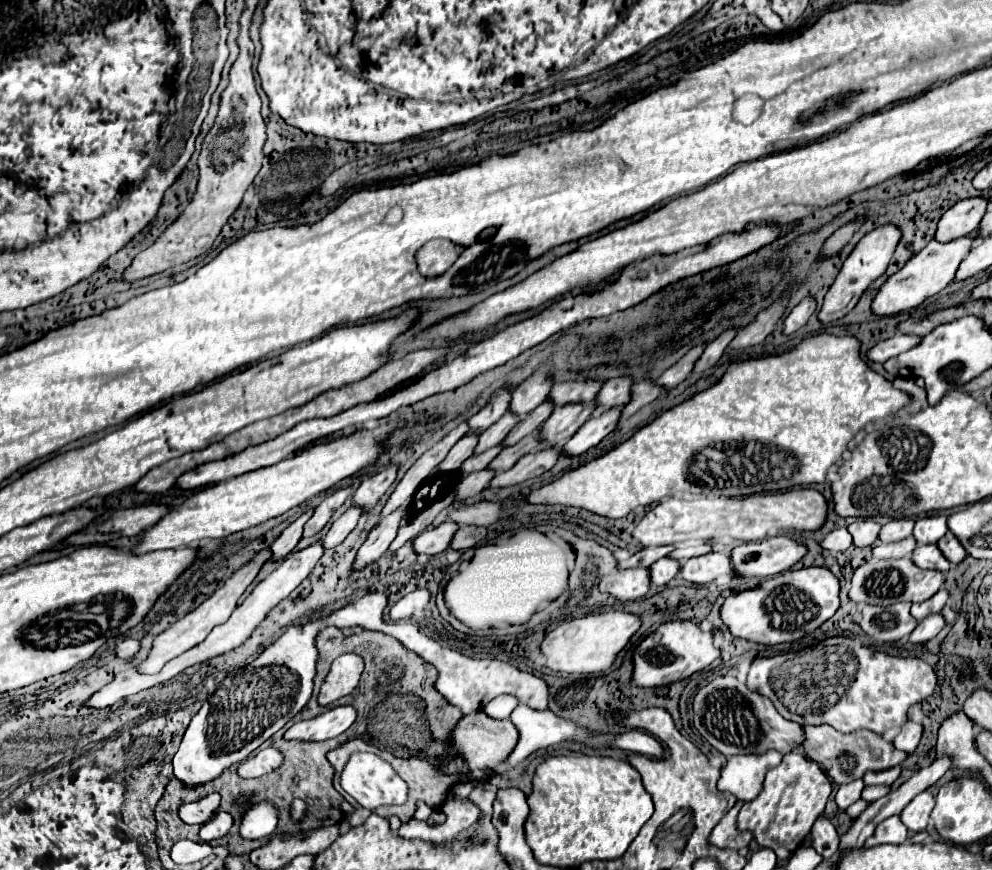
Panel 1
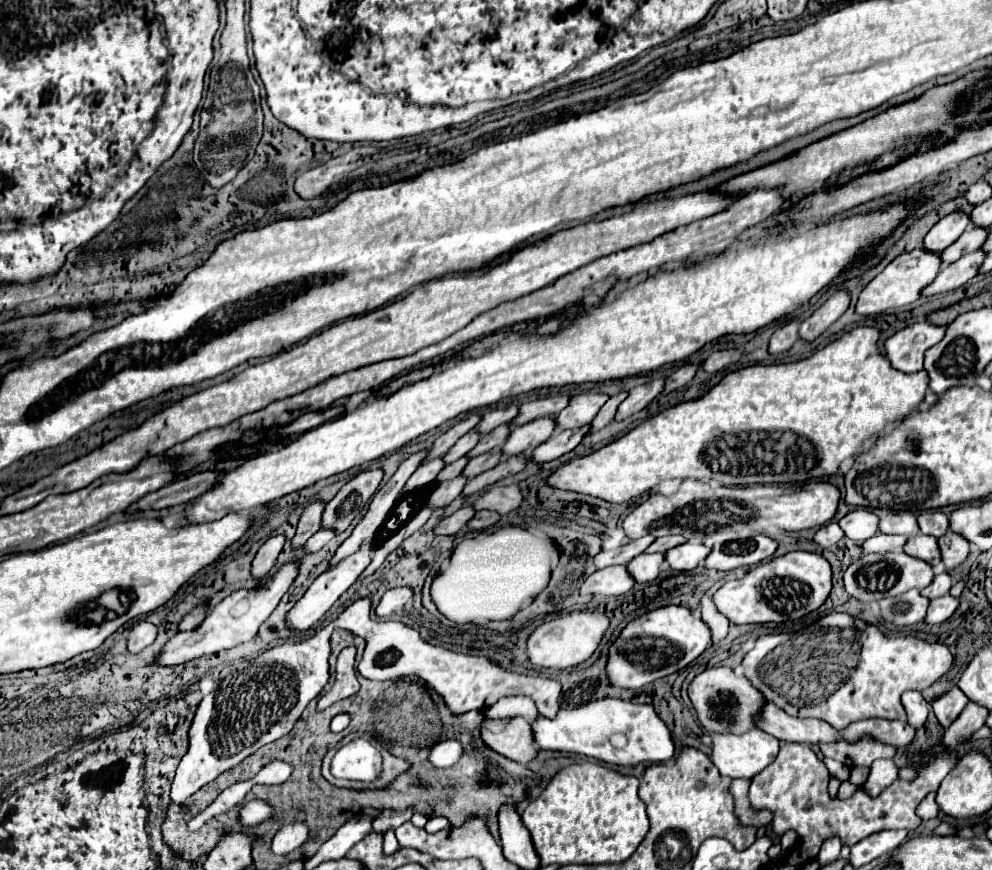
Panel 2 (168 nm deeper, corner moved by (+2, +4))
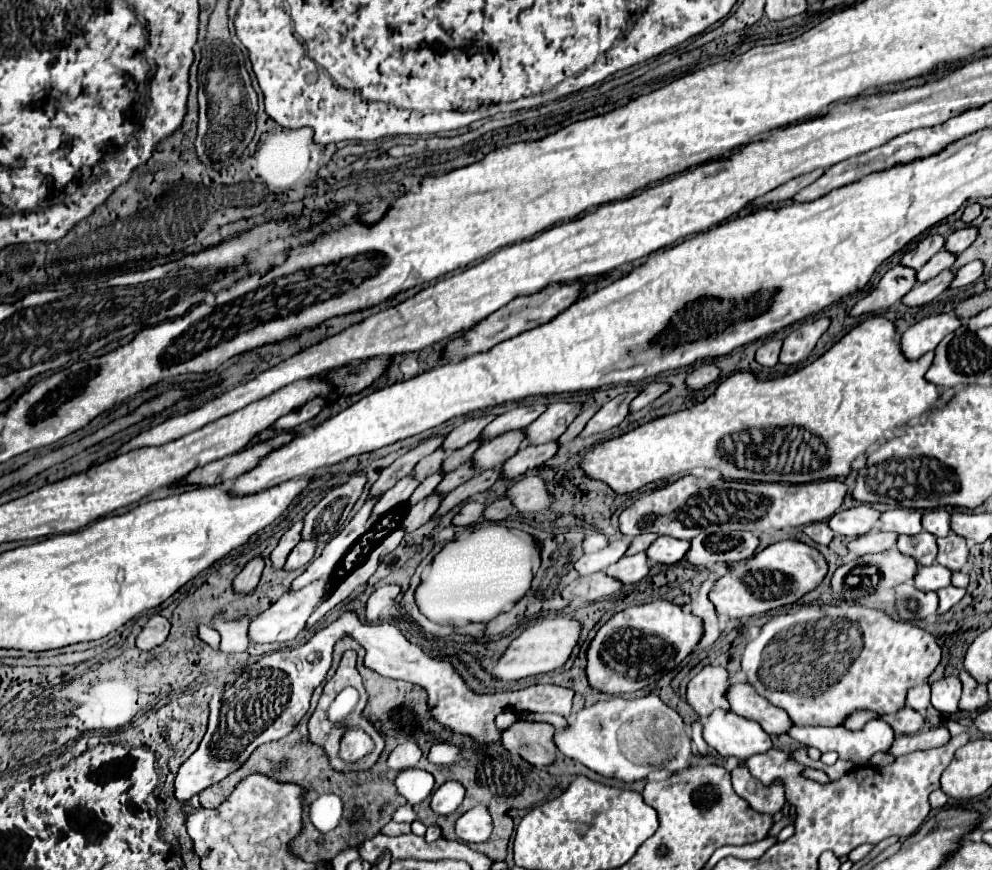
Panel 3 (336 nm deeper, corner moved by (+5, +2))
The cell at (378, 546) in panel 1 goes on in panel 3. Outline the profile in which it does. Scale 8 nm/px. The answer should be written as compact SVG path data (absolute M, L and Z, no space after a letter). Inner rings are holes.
M311 582L311 586L305 586L303 590L287 592L283 594L269 610L261 612L249 626L249 640L251 642L287 642L295 640L297 634L305 628L307 618L313 614L313 610L323 602L327 596L327 582Z

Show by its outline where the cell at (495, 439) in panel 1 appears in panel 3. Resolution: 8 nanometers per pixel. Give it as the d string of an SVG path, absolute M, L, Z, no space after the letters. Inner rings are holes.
M435 450L433 454L425 456L417 466L415 466L415 478L419 482L423 482L427 476L431 476L435 470L441 470L441 464L443 464L443 458L447 458L447 452L445 450Z

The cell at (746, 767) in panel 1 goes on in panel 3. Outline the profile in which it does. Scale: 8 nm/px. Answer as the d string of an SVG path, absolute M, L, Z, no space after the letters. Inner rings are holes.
M723 710L709 716L703 738L719 756L735 758L737 764L745 764L747 758L773 748L771 738L757 722Z

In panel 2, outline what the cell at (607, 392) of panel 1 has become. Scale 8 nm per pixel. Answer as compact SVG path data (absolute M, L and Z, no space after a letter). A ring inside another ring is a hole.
M590 392L572 396L568 406L556 416L554 434L564 432L568 428L578 428L578 426L590 424L590 420L596 416L596 412L600 410L600 406L606 400L608 400L606 394L590 394Z

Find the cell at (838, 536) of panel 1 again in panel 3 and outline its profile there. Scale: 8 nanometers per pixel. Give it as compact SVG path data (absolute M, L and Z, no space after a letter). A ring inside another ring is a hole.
M815 522L815 524L809 524L803 528L803 532L815 540L817 544L823 544L823 546L829 546L829 542L833 540L833 530L829 528L827 522Z

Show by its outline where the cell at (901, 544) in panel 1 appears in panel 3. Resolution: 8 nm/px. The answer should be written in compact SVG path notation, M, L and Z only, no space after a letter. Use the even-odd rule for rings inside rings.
M867 532L853 542L849 542L849 550L855 552L857 556L863 554L875 554L875 552L885 552L895 548L897 534L895 532Z

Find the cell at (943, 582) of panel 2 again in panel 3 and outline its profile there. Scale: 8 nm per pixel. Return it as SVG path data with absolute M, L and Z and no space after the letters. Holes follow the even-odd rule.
M941 564L919 566L919 572L915 576L915 586L921 592L937 592L949 584L951 584L951 570L947 570L945 566Z

